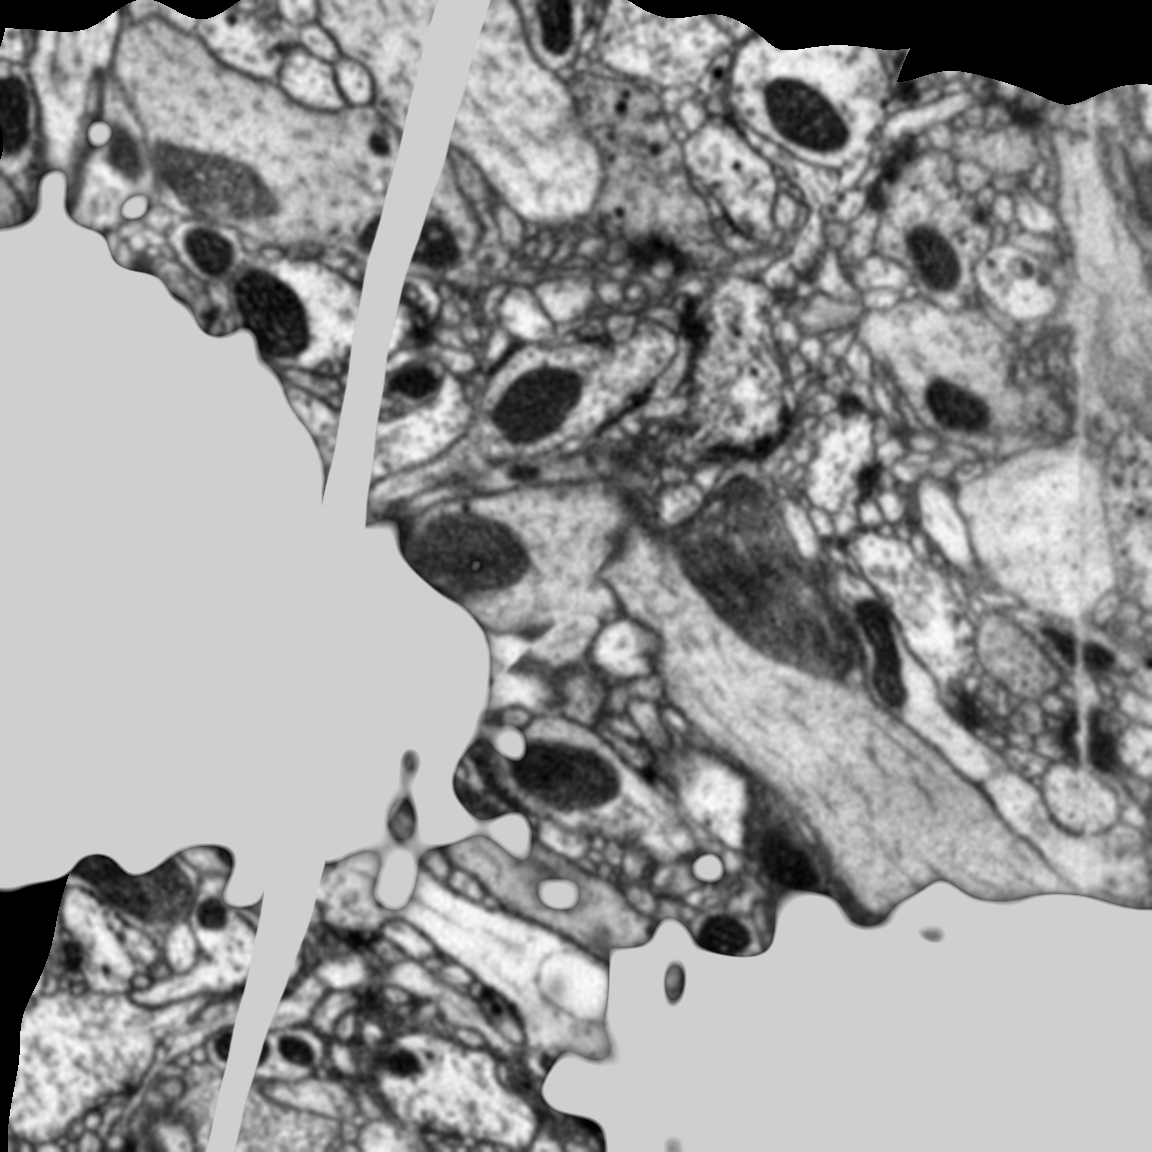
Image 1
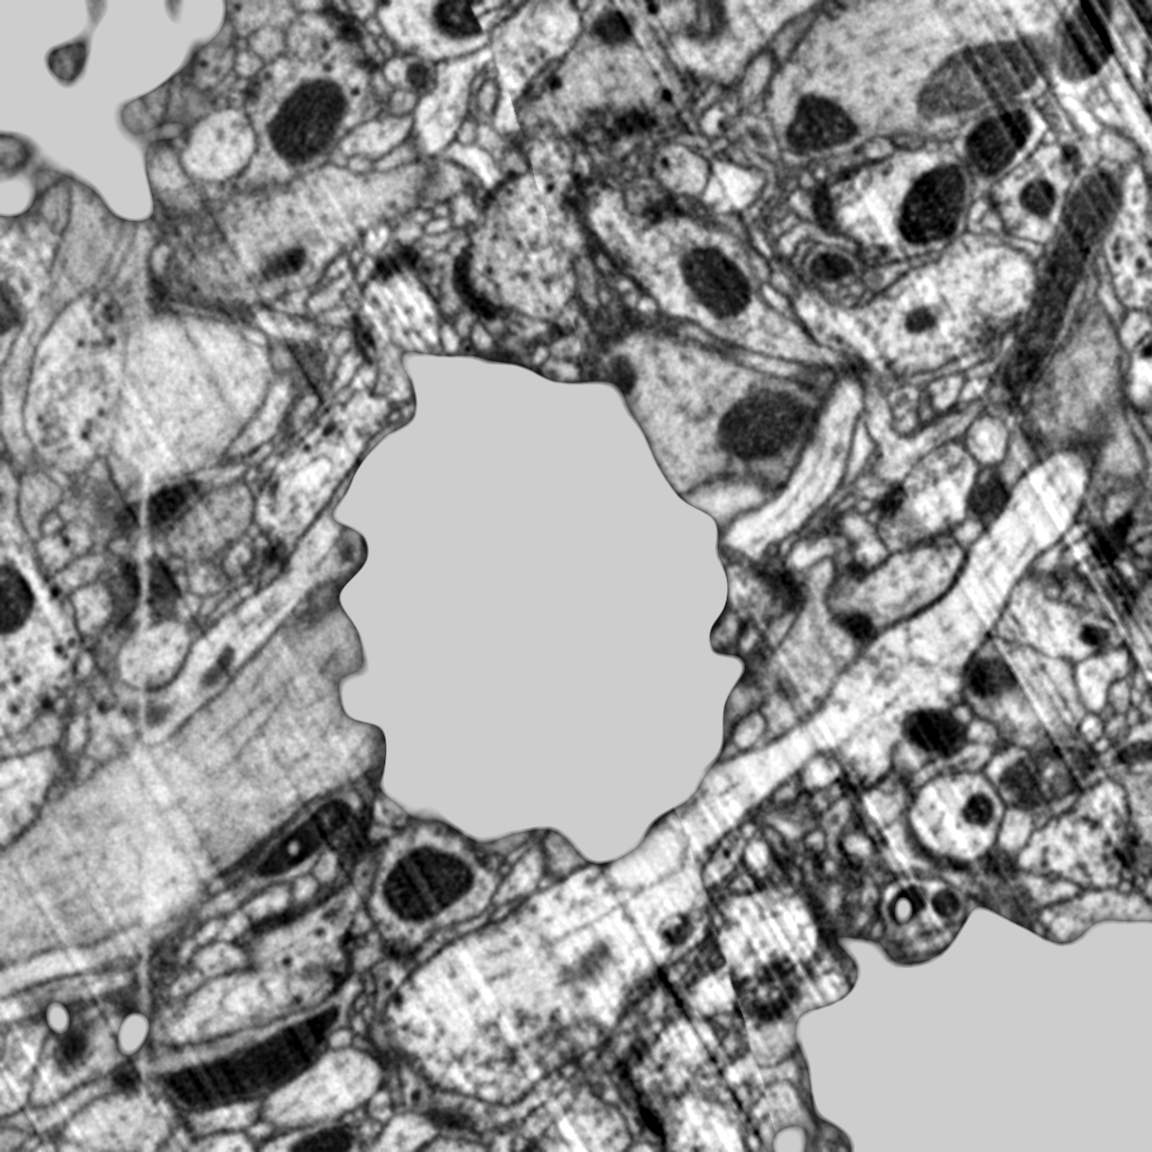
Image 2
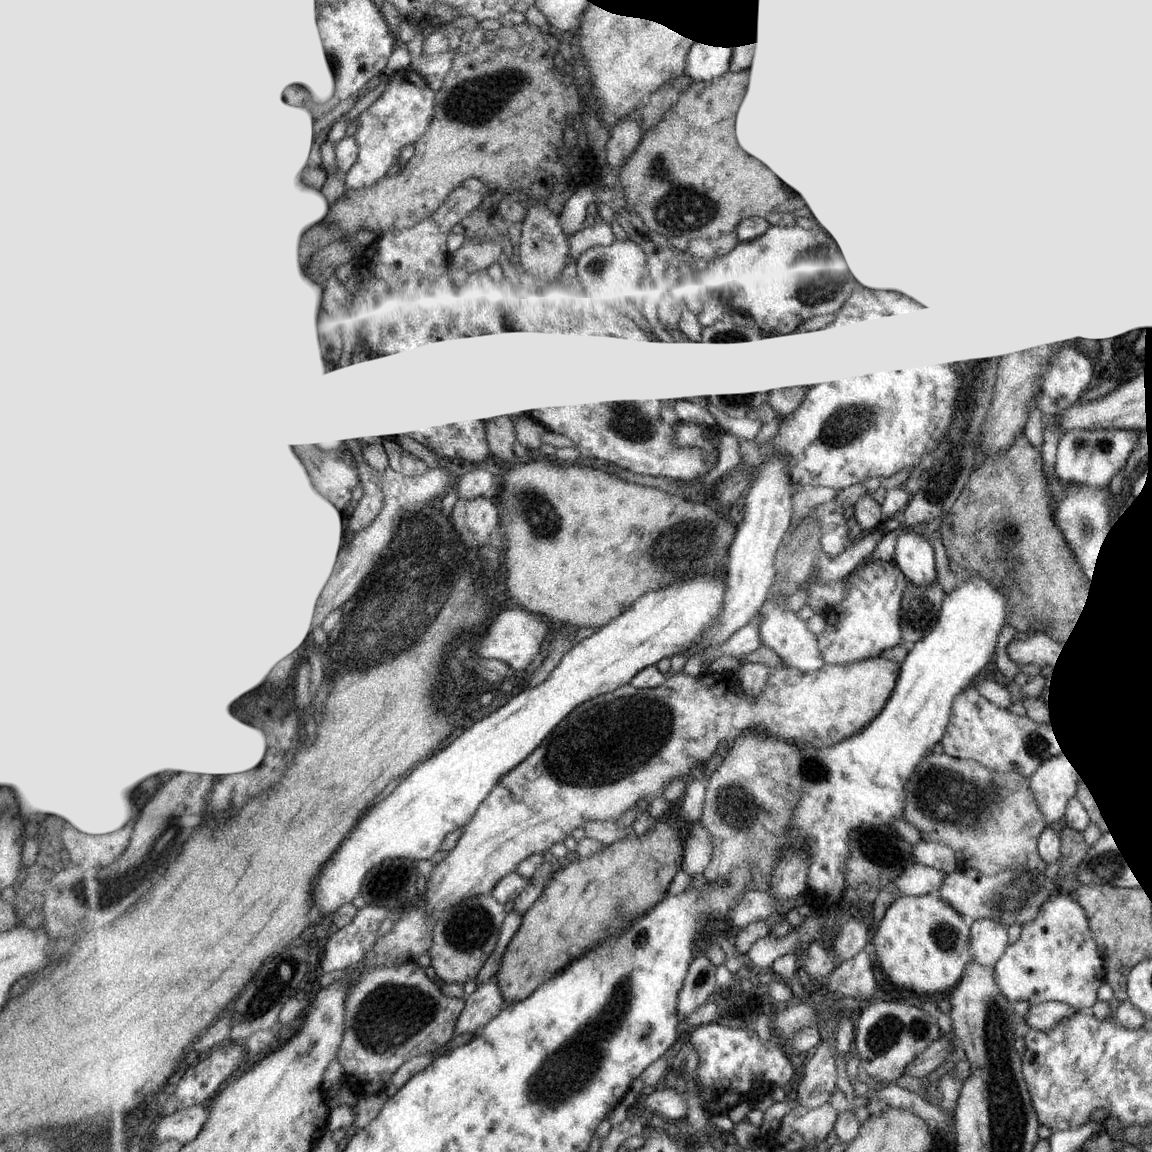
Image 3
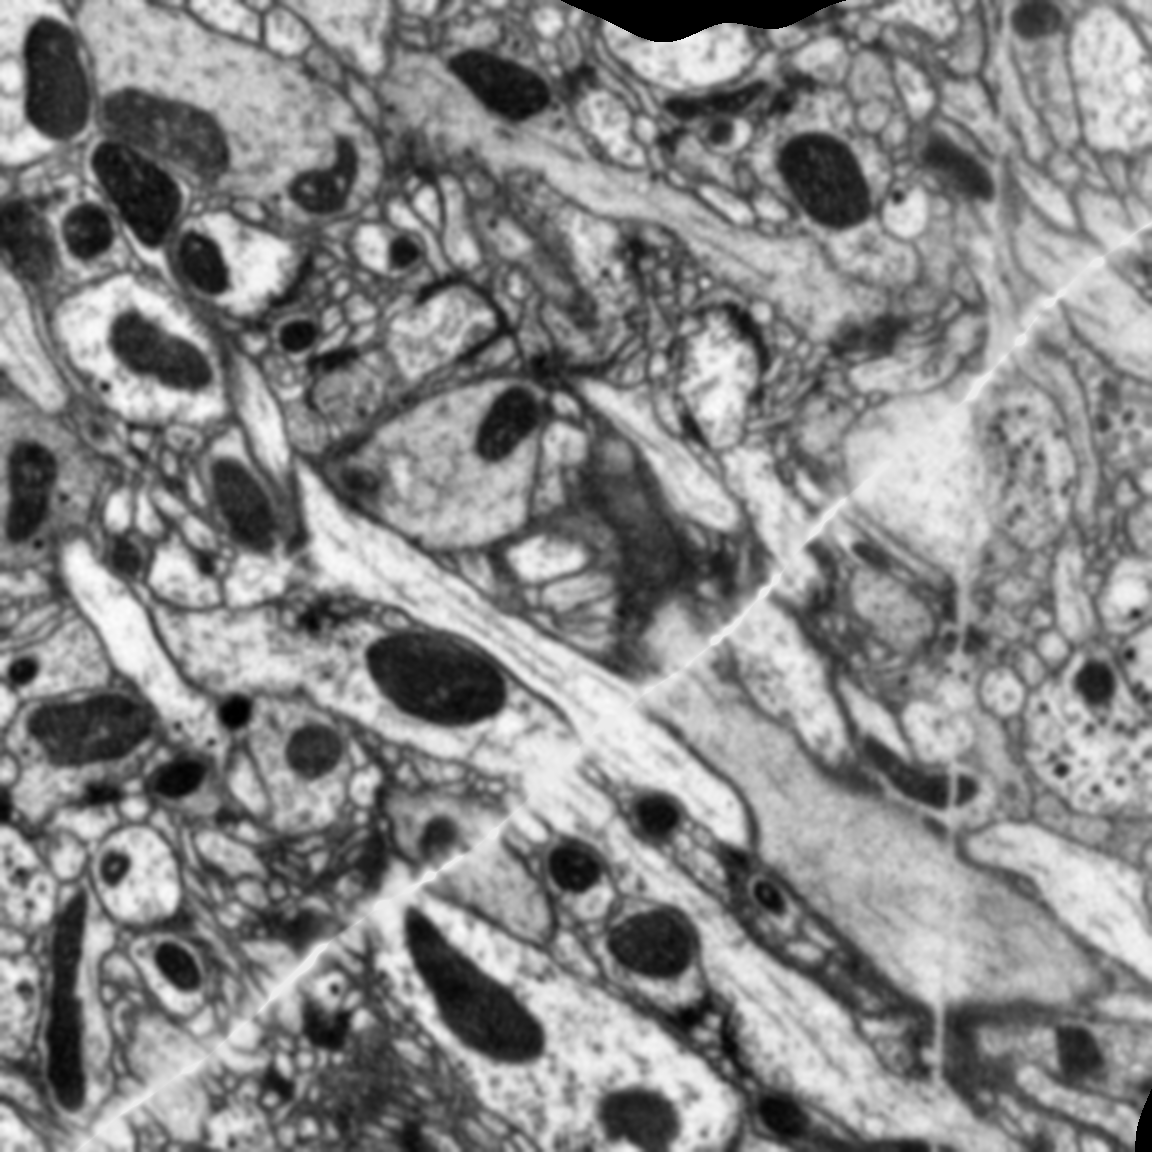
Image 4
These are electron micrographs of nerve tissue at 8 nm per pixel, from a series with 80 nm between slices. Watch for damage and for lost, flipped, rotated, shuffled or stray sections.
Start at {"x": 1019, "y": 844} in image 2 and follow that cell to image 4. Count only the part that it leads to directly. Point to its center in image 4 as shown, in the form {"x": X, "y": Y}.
{"x": 68, "y": 857}

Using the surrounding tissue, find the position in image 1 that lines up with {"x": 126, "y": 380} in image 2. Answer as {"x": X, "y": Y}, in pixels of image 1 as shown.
{"x": 1095, "y": 520}

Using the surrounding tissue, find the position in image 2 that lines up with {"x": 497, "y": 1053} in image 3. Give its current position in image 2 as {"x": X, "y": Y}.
{"x": 530, "y": 934}

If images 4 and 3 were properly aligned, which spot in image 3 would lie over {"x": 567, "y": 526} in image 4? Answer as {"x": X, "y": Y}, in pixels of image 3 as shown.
{"x": 475, "y": 608}

